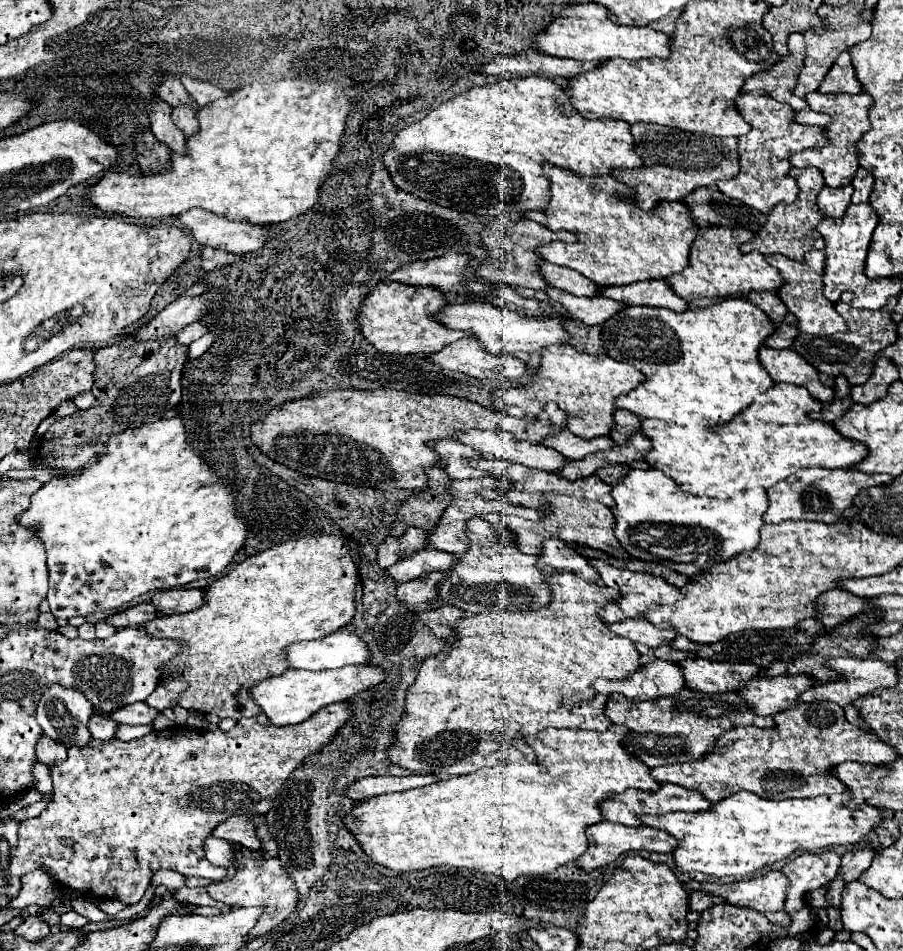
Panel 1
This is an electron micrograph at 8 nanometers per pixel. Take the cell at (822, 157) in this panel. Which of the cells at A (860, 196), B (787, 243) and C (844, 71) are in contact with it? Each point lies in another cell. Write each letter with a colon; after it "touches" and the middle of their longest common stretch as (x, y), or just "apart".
A: touches (854, 174)
B: touches (814, 169)
C: touches (839, 93)

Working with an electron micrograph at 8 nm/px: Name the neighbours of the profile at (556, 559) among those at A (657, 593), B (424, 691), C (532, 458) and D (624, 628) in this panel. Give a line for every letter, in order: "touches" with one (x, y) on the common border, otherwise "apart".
A: touches (597, 570)
B: touches (570, 573)
C: apart
D: apart

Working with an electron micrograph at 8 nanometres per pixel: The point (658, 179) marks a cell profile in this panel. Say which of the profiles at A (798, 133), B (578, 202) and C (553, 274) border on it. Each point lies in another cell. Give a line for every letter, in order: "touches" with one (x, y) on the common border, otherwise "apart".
A: touches (739, 162)
B: touches (637, 199)
C: apart

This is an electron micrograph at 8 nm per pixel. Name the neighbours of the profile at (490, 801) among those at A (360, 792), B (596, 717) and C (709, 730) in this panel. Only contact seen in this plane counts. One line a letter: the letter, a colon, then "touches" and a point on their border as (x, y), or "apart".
A: touches (399, 792)
B: touches (595, 729)
C: touches (627, 748)

